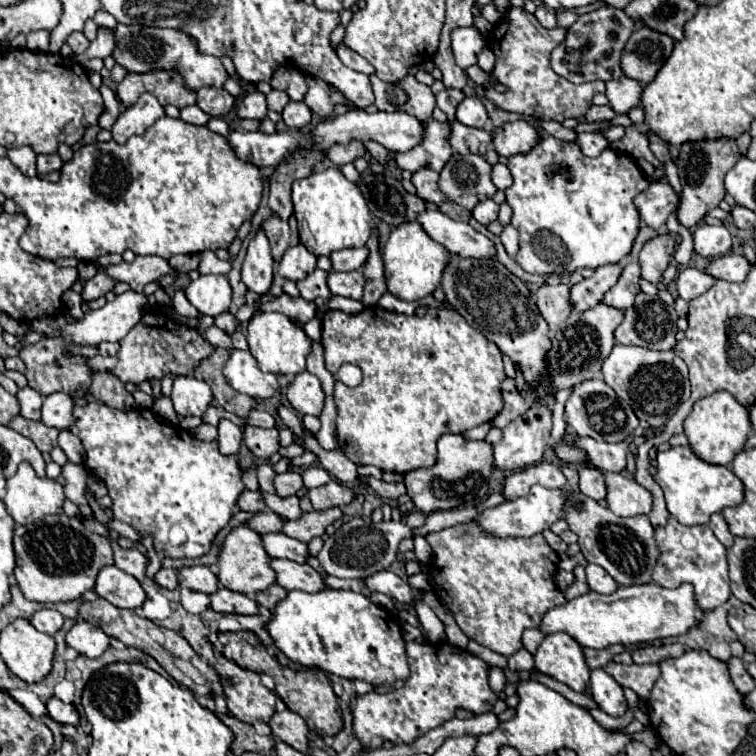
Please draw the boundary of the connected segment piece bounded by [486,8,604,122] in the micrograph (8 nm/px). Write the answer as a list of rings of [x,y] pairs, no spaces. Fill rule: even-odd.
[[[510,8],[506,12],[504,22],[496,28],[494,40],[492,40],[492,50],[496,54],[496,64],[490,72],[490,76],[506,86],[506,92],[490,90],[486,86],[486,98],[494,102],[500,110],[506,112],[516,112],[522,114],[524,118],[536,118],[536,120],[570,120],[570,118],[580,118],[588,112],[592,106],[592,96],[594,92],[602,92],[604,84],[598,82],[586,82],[586,84],[572,84],[566,78],[558,76],[550,68],[550,52],[564,40],[566,30],[554,28],[548,30],[548,36],[536,30],[536,26],[528,18],[530,14],[524,8]]]

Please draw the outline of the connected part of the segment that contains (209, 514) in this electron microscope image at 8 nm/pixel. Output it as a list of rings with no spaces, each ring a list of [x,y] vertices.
[[[88,402],[74,406],[72,416],[76,416],[76,424],[72,424],[70,432],[76,434],[84,446],[84,466],[88,474],[104,482],[112,498],[114,518],[130,524],[140,536],[152,536],[154,550],[160,558],[196,558],[206,554],[218,530],[228,524],[238,496],[246,490],[240,480],[242,472],[236,456],[222,456],[216,440],[196,440],[180,426],[164,424],[164,420],[148,408],[116,410],[102,402]]]

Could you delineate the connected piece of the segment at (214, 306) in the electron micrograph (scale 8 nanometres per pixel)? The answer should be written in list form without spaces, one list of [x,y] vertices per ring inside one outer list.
[[[200,276],[198,280],[192,280],[184,294],[188,302],[204,316],[218,316],[228,310],[232,300],[232,288],[226,276]]]

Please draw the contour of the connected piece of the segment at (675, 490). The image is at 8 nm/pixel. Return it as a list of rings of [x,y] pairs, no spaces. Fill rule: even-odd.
[[[676,446],[658,454],[658,474],[654,476],[658,486],[664,490],[666,508],[684,526],[708,524],[714,512],[728,506],[738,506],[744,500],[742,482],[726,468],[702,462],[690,446]]]

